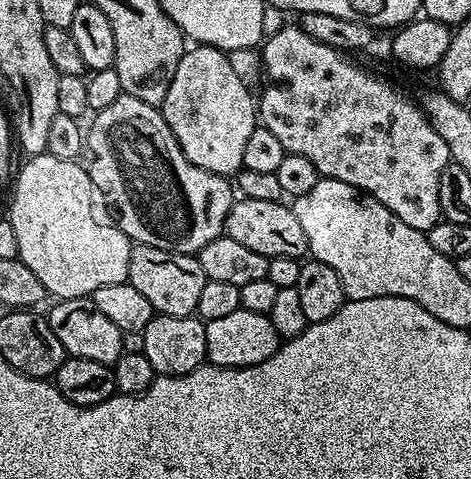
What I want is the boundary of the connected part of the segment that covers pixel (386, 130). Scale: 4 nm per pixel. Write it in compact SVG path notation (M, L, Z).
M300 24L285 25L282 29L277 29L272 33L273 30L264 38L259 49L260 68L263 70L264 76L269 76L269 81L273 84L262 91L261 97L259 93L260 124L267 131L271 131L271 135L275 135L275 139L279 139L279 143L283 143L286 153L303 155L303 159L311 159L311 163L315 163L321 177L330 177L331 179L339 179L343 183L351 183L351 187L360 189L368 197L374 197L379 203L383 203L383 207L387 207L387 211L399 215L399 219L403 219L403 223L407 223L407 227L415 227L420 233L428 234L429 229L435 227L438 221L442 220L441 204L439 203L439 179L451 163L451 158L447 143L443 143L439 131L435 131L435 127L429 125L429 120L425 118L424 109L416 100L408 101L395 86L388 85L387 82L380 81L375 74L368 73L367 70L353 65L354 58L352 56L342 53L340 49L327 47L327 43L319 43L319 39L311 39L311 35L307 35L307 31L303 31Z

